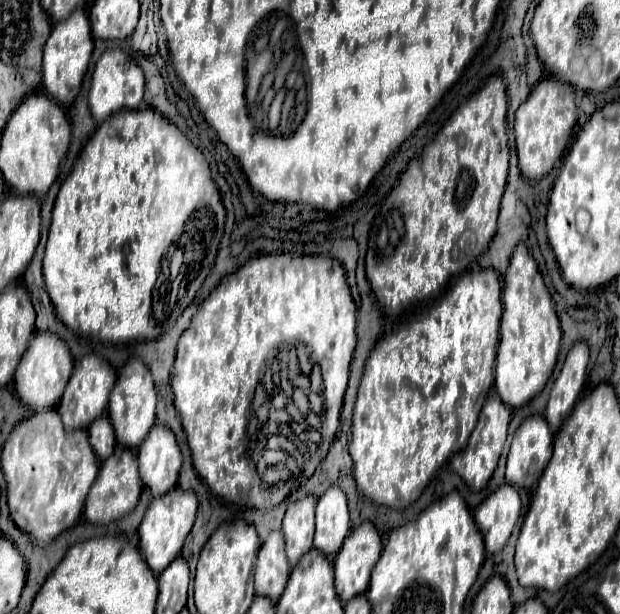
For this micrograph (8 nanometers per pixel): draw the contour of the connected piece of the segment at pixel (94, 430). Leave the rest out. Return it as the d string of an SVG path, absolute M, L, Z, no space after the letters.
M107 415L95 419L89 427L89 443L99 459L107 459L115 449L115 433Z

